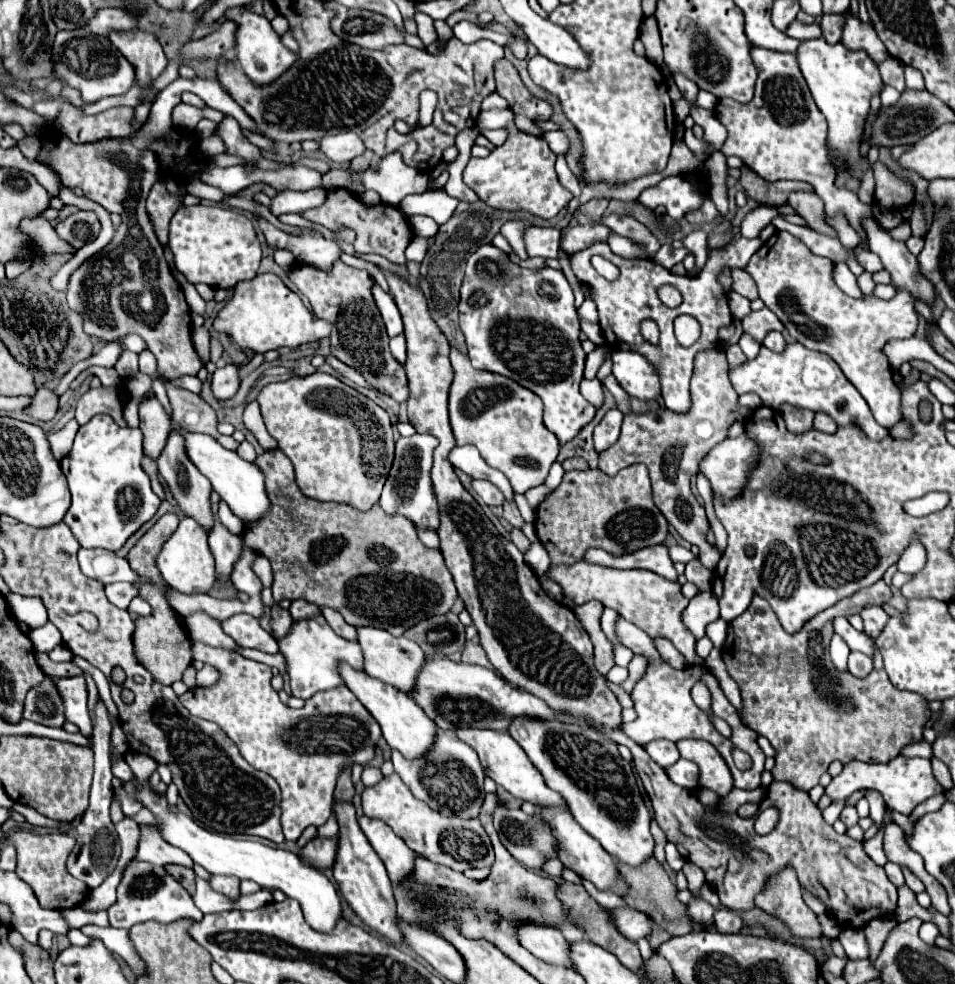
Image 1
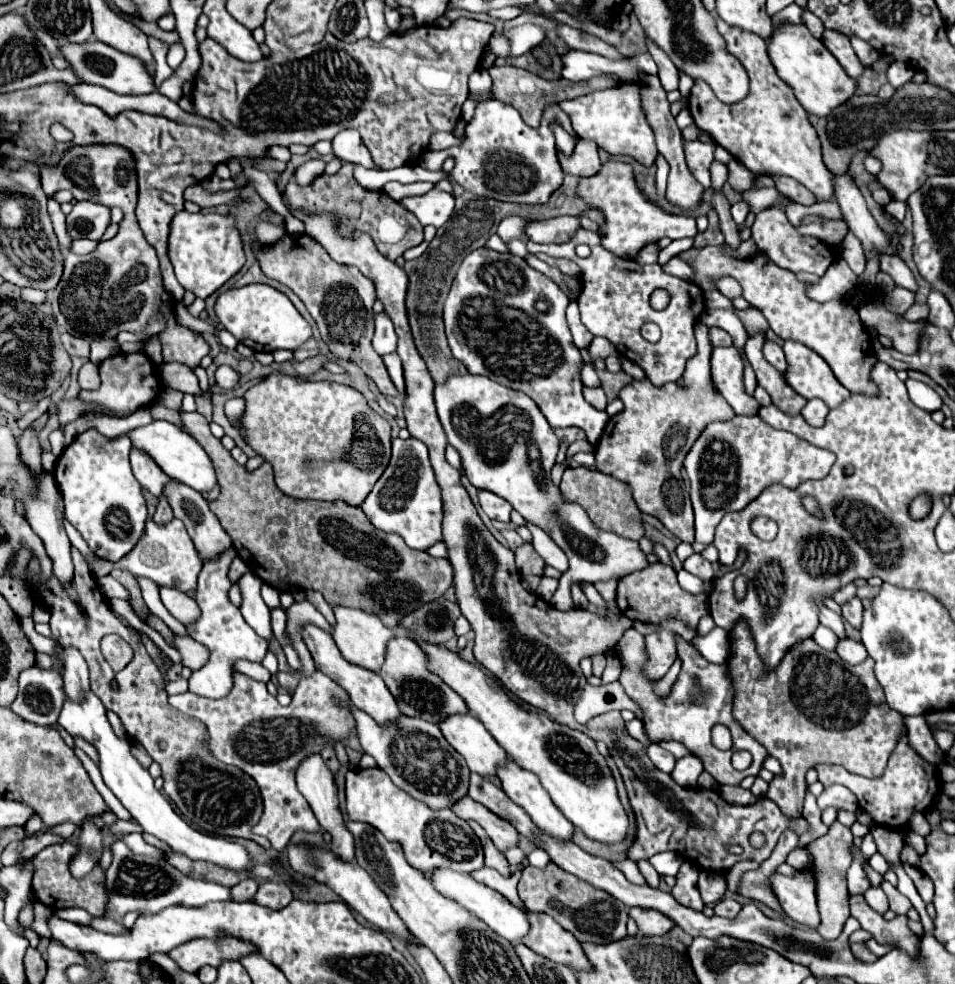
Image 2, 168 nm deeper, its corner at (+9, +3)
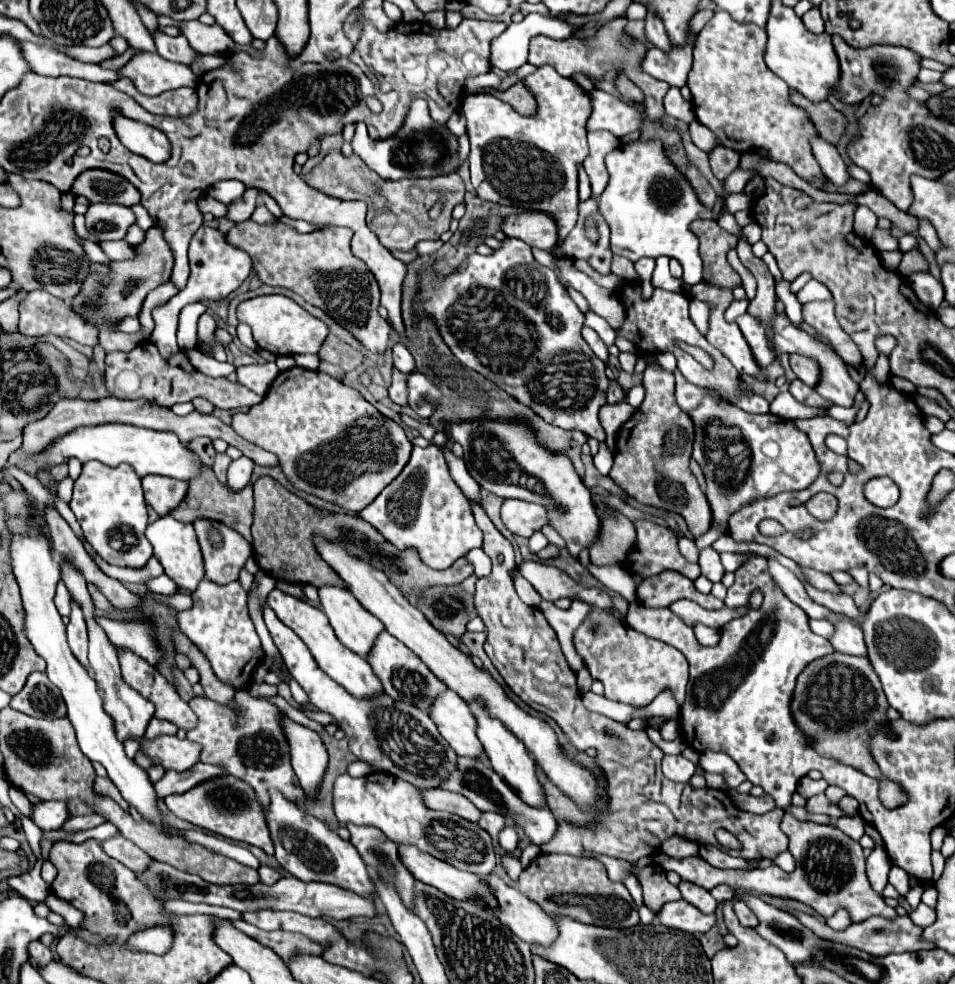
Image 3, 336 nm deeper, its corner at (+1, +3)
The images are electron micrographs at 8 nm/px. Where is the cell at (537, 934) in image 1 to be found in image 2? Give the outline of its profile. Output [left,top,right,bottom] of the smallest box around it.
[425,869,529,943]

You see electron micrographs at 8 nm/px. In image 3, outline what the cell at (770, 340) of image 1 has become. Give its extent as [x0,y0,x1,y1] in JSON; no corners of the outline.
[789,355,817,387]

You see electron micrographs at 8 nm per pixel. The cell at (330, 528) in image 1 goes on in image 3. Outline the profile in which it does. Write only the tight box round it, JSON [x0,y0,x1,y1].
[253,477,473,595]

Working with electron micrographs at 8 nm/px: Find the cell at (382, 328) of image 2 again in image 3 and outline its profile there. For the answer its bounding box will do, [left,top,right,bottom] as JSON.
[393,341,415,373]

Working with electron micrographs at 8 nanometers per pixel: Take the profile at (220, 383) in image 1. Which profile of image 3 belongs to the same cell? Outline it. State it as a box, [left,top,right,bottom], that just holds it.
[237,363,279,395]

